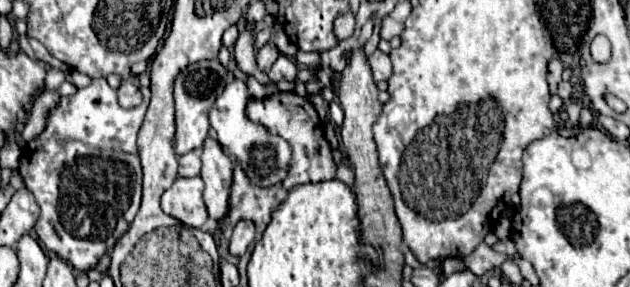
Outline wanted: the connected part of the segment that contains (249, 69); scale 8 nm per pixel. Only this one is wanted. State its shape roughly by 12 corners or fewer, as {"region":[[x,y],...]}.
{"region":[[246,22],[234,46],[240,70],[260,84],[272,82],[256,66],[254,28]]}

